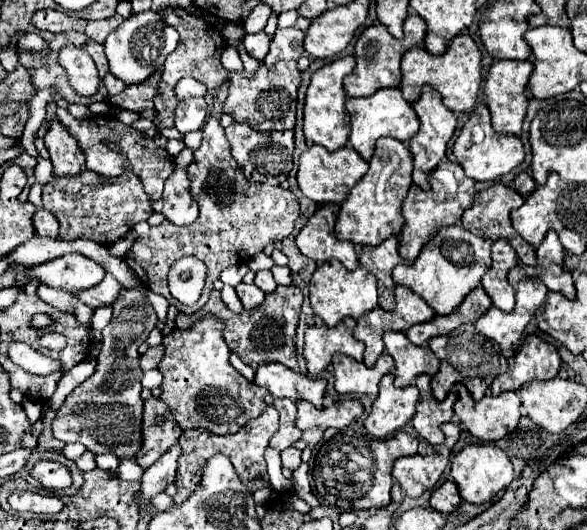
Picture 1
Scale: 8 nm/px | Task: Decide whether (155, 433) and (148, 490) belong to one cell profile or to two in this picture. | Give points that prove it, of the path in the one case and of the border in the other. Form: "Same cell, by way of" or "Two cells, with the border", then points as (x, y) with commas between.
Two cells, with the border (144, 470), (147, 470), (155, 461), (158, 461), (159, 457), (162, 457), (163, 453), (167, 452), (167, 449), (170, 449), (178, 442)

